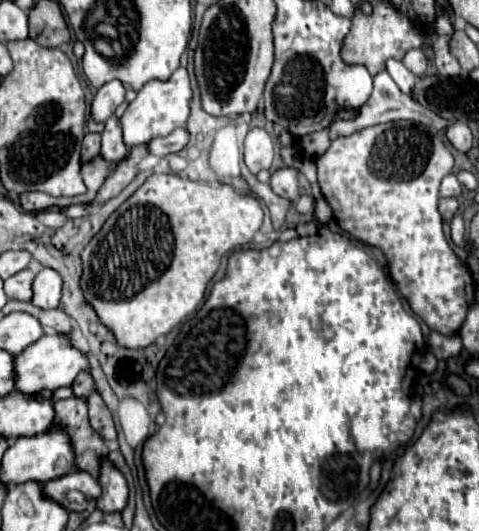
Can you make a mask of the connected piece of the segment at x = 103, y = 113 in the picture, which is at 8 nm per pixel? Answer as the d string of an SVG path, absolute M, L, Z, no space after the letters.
M118 80L104 84L92 100L92 106L90 106L92 120L106 122L114 114L114 110L118 108L118 104L124 102L124 94L126 94L126 88Z

